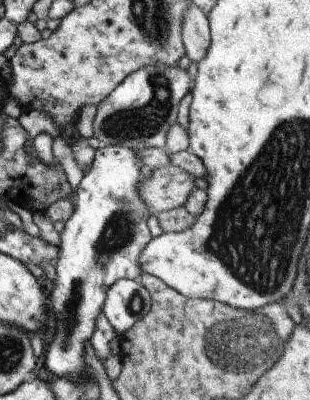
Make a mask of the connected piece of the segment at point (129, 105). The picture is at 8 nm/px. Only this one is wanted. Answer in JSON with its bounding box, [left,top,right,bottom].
[92,65,191,151]

